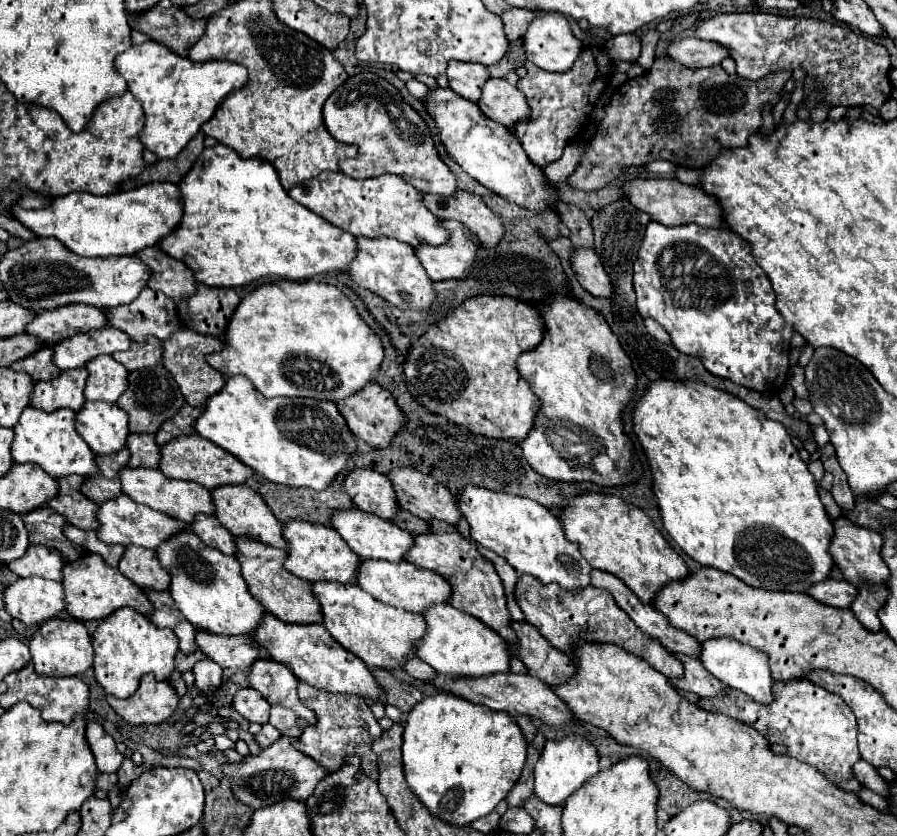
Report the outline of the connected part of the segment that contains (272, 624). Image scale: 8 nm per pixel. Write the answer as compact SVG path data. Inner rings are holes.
M267 613L263 617L261 625L251 635L259 645L263 645L269 651L269 655L273 655L271 657L273 661L287 665L293 671L293 675L303 683L309 683L309 685L329 691L329 693L357 695L357 697L363 697L369 701L385 699L383 689L379 687L379 683L371 675L371 671L365 667L365 663L357 655L343 649L329 635L325 625L287 625L285 621Z

